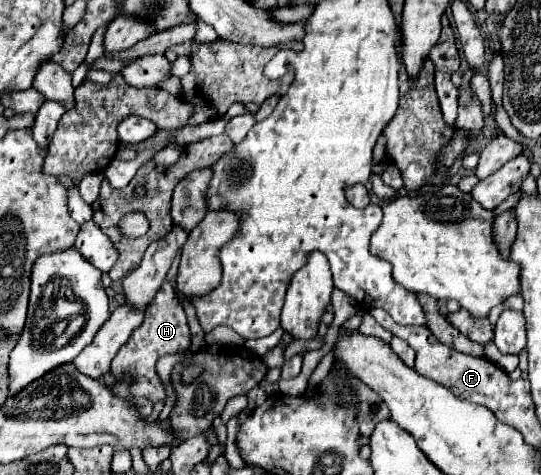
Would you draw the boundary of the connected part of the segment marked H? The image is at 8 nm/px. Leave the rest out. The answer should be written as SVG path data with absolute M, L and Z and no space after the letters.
M165 281L163 287L157 291L155 299L149 303L149 307L145 311L143 325L133 331L129 341L115 355L115 359L111 363L111 371L115 371L115 375L119 379L129 379L129 391L135 397L147 397L151 403L161 403L161 401L165 403L167 393L165 393L163 381L159 379L159 375L155 371L155 363L163 355L189 349L189 337L191 335L189 335L185 311L177 303L177 297L175 297L175 291L171 289L171 283Z

